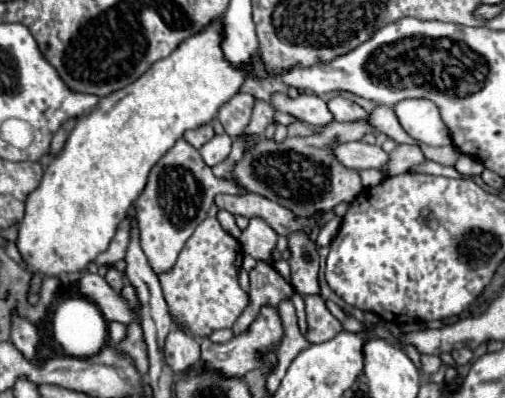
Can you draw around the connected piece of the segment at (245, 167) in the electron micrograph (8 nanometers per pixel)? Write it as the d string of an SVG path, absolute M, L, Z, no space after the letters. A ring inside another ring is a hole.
M377 105L373 111L369 111L369 121L349 121L349 123L339 123L331 121L325 129L319 133L313 133L309 137L289 137L283 143L267 141L261 137L259 145L253 147L243 155L243 159L235 165L235 177L237 183L243 185L247 191L263 195L271 201L281 203L283 207L291 209L299 217L309 217L317 209L331 211L335 205L347 201L351 203L361 191L361 179L359 173L353 169L343 167L339 161L335 161L331 147L337 143L347 143L347 141L359 141L367 133L385 133L397 143L409 143L409 145L421 145L421 151L429 161L441 163L441 165L453 165L455 159L459 157L459 151L453 145L447 147L429 147L423 145L421 141L415 141L405 133L401 123L397 121L397 115L393 113L393 107L387 105Z

